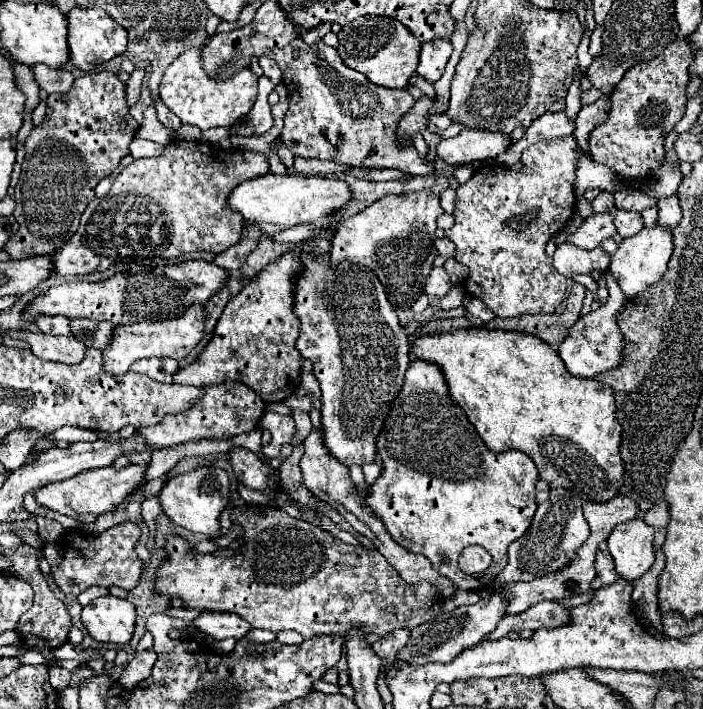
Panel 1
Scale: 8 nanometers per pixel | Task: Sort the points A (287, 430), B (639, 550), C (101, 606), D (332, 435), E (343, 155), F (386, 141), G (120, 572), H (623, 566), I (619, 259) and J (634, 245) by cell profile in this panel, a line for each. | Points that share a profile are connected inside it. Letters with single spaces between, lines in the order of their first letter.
A
B H
C
D
E F
G
I J

